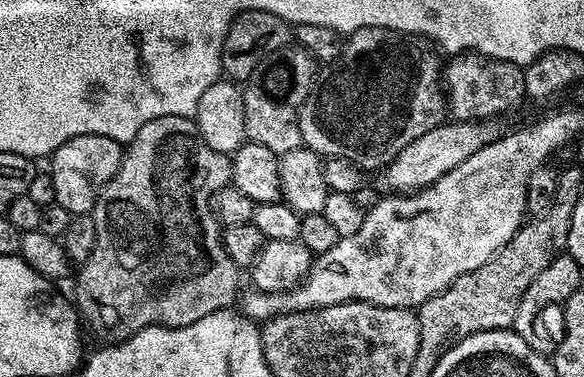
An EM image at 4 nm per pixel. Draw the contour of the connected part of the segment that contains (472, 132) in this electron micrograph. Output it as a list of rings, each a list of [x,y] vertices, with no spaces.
[[[493,120],[442,121],[441,125],[431,128],[431,132],[423,132],[419,140],[411,140],[411,144],[403,148],[403,152],[395,158],[393,163],[384,167],[383,175],[385,174],[386,180],[394,186],[392,189],[397,192],[412,192],[429,186],[435,180],[439,180],[439,176],[451,172],[451,168],[463,164],[467,156],[475,156],[479,148],[487,148],[487,144],[495,141],[499,136],[496,124],[497,122]]]

